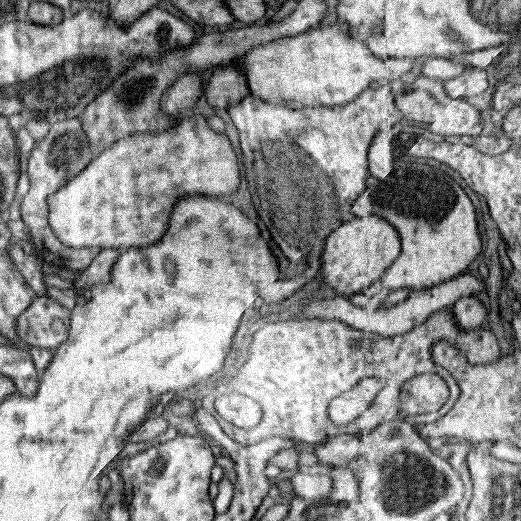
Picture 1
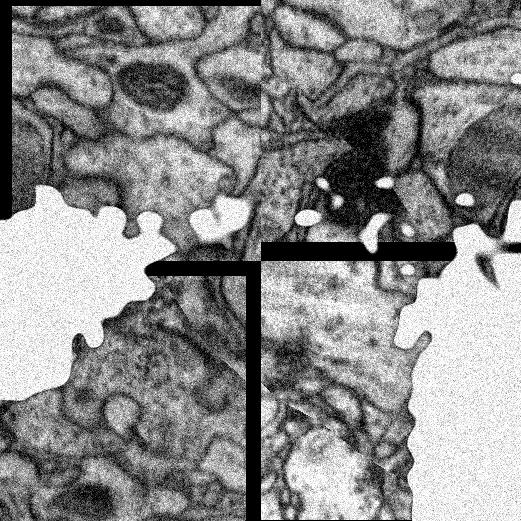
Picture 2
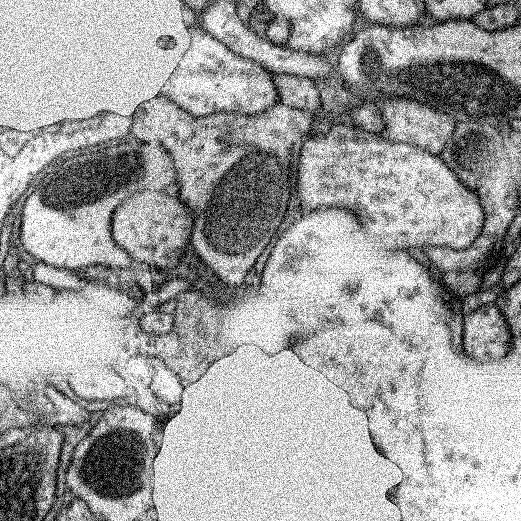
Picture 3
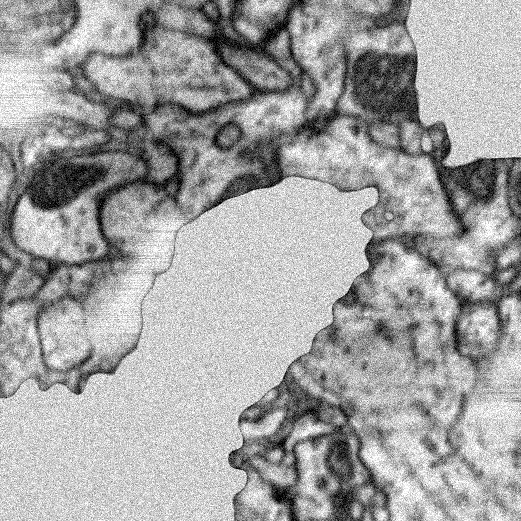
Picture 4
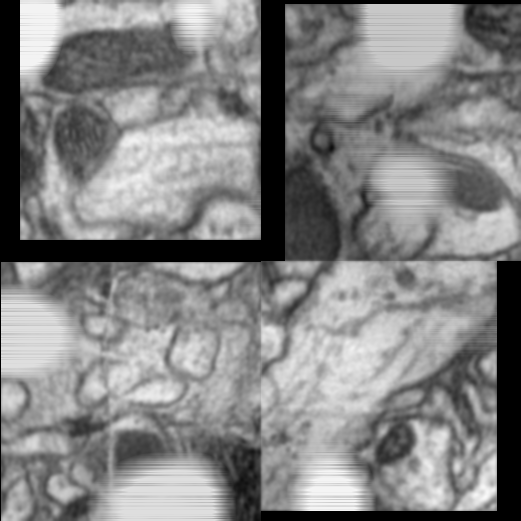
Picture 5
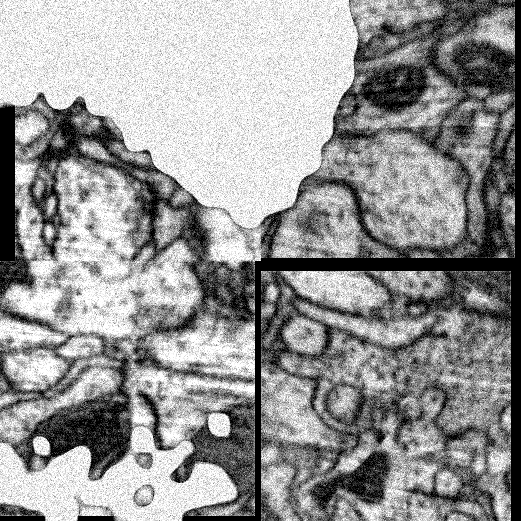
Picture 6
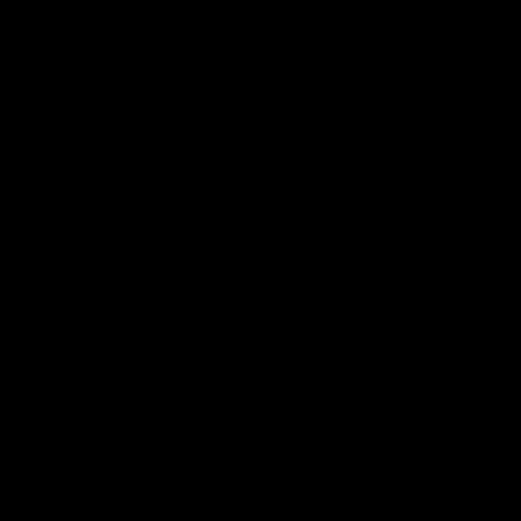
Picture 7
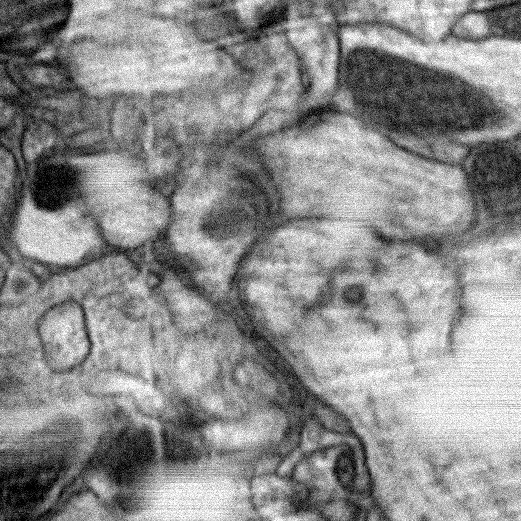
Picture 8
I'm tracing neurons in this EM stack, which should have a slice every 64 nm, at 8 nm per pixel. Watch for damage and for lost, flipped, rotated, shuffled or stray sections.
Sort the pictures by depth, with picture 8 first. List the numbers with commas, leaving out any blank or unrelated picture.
8, 4, 5, 3, 1, 6, 2

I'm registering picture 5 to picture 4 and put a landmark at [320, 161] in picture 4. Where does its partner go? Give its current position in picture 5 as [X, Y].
[232, 138]

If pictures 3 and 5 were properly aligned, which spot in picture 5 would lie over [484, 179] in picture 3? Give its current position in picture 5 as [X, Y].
[69, 156]

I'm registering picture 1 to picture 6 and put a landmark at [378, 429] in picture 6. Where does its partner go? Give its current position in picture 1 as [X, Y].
[386, 415]

